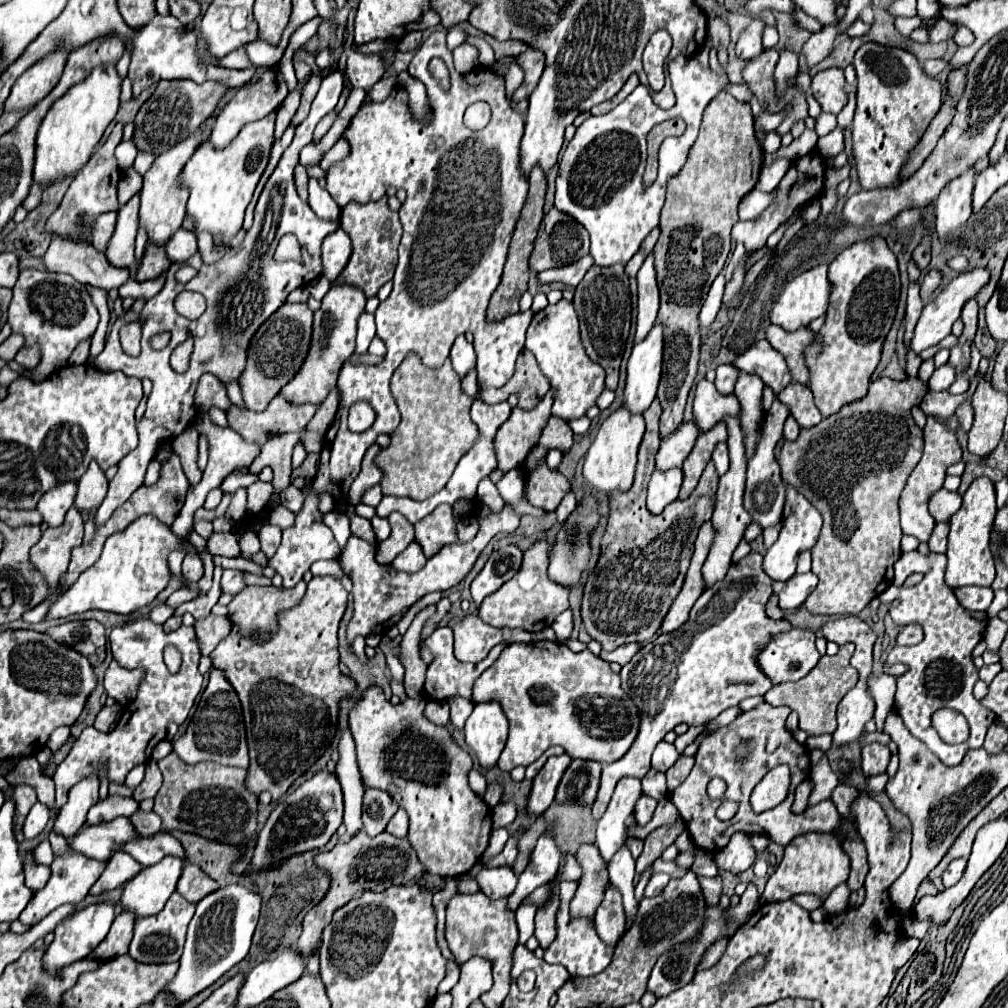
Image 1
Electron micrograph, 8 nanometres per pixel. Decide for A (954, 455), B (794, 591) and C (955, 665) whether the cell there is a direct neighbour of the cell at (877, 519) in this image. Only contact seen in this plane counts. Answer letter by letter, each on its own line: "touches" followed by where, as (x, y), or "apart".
A: touches (906, 481)
B: touches (813, 588)
C: touches (895, 562)

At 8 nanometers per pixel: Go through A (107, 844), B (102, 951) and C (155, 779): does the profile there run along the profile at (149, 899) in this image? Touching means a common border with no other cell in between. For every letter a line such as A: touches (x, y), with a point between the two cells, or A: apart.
A: apart
B: touches (129, 911)
C: apart

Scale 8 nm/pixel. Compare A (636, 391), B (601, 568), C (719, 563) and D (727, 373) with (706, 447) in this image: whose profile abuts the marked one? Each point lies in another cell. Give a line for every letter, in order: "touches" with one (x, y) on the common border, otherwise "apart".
A: apart
B: touches (697, 483)
C: touches (726, 429)
D: apart

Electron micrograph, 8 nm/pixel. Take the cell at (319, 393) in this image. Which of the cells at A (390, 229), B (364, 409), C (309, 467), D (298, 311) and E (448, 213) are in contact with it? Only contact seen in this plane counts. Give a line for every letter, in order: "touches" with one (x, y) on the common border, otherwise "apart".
A: touches (353, 285)
B: apart
C: apart
D: touches (306, 354)
E: touches (339, 372)

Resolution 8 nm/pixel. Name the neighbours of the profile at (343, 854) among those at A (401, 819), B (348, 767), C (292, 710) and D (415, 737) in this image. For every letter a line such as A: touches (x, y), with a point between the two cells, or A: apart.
A: touches (394, 835)
B: touches (355, 834)
C: apart
D: touches (416, 854)

